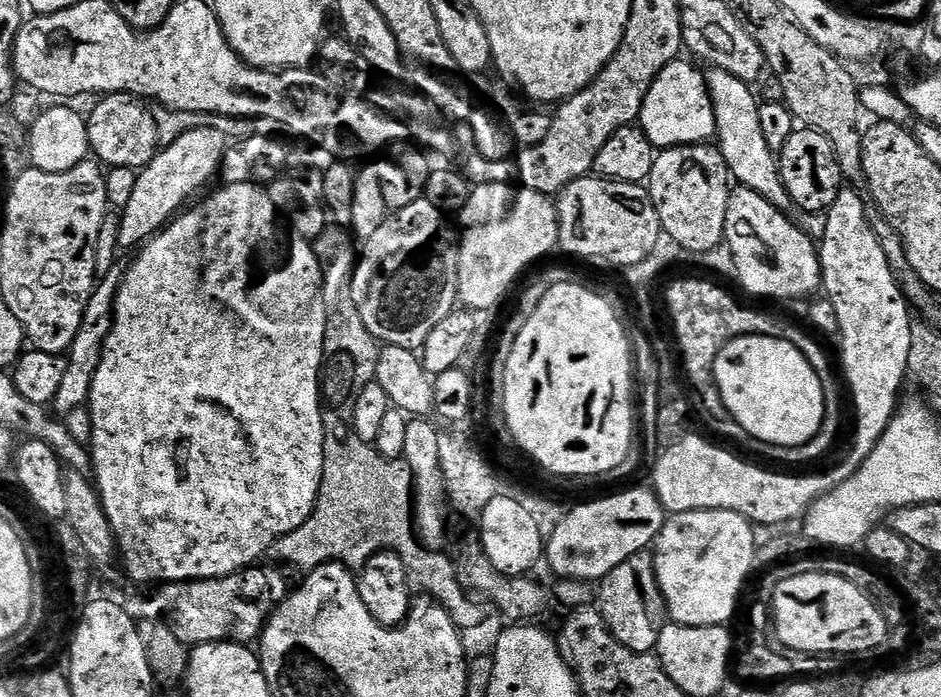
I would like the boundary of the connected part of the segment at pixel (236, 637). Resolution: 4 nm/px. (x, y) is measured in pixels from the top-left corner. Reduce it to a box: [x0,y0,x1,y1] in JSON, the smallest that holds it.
[156,566,274,646]

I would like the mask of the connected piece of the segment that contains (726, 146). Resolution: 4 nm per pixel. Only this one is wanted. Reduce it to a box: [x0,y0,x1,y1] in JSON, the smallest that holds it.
[706,67,794,213]

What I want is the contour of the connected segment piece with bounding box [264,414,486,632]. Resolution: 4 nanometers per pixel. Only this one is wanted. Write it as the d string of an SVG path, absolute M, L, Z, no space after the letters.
M332 414L324 417L324 462L323 480L320 493L316 499L316 508L310 518L292 531L276 539L265 552L265 559L278 564L292 564L307 574L319 565L328 563L343 564L351 571L359 571L370 557L379 552L394 552L398 554L411 577L420 577L420 586L429 597L439 601L451 616L456 628L462 632L480 627L486 620L486 612L480 608L475 600L458 582L459 569L447 557L447 553L438 553L425 548L416 537L414 521L414 481L410 466L402 458L387 460L381 452L366 442L357 438L350 431L347 421Z

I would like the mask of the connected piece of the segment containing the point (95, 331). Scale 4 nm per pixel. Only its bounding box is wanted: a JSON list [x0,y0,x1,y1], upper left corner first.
[54,267,124,414]

